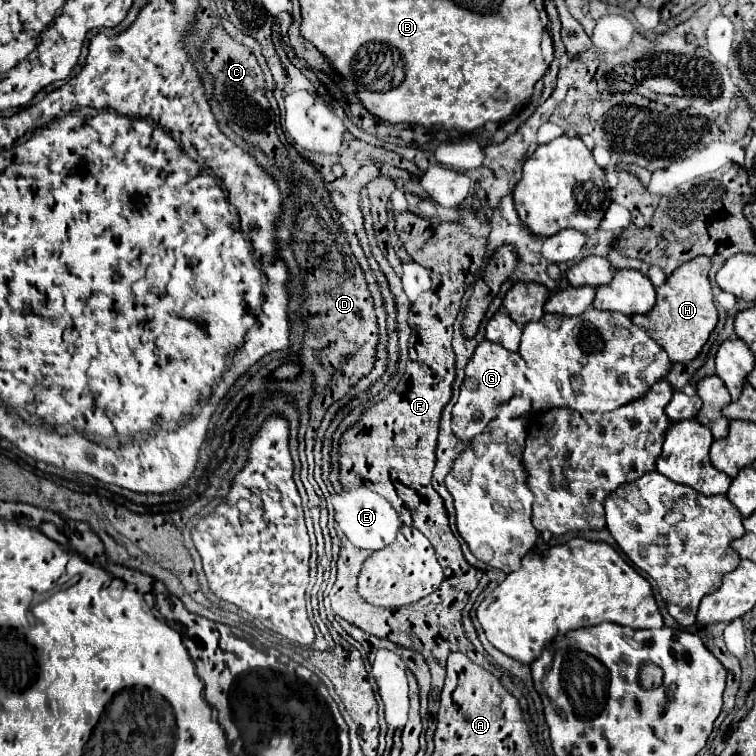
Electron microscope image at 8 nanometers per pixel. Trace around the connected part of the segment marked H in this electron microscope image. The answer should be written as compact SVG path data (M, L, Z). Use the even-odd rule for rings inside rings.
M697 256L683 266L679 266L665 284L657 286L657 304L645 316L633 316L631 320L649 332L649 336L669 354L671 362L689 362L693 360L703 344L709 340L709 334L717 326L717 310L713 304L713 294L709 286L709 268L711 260L707 256Z

